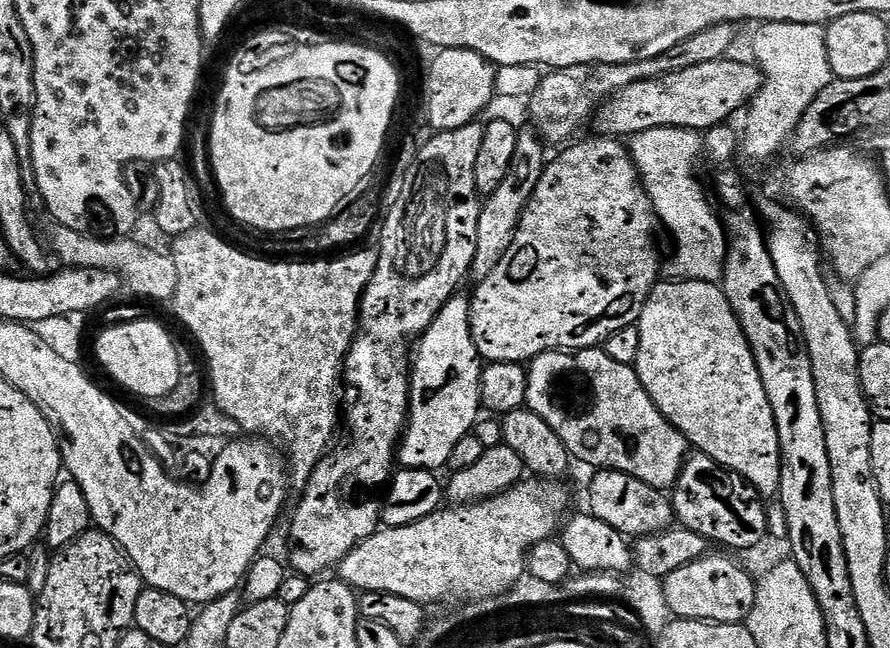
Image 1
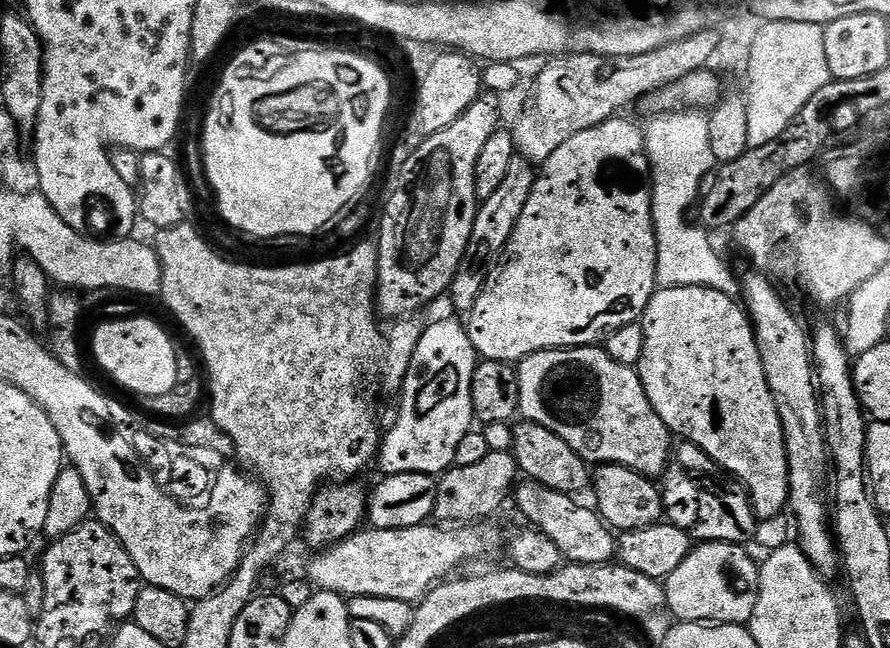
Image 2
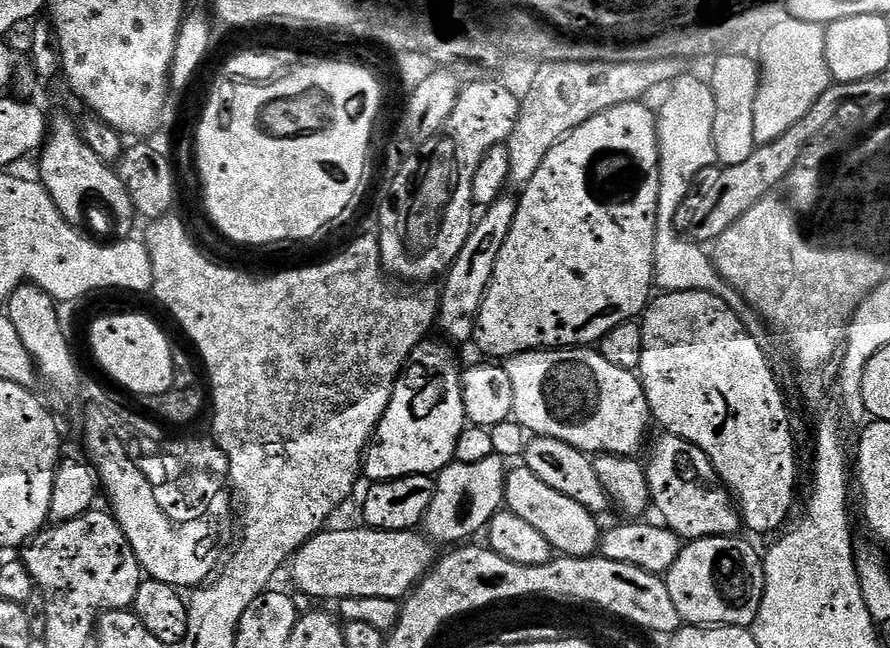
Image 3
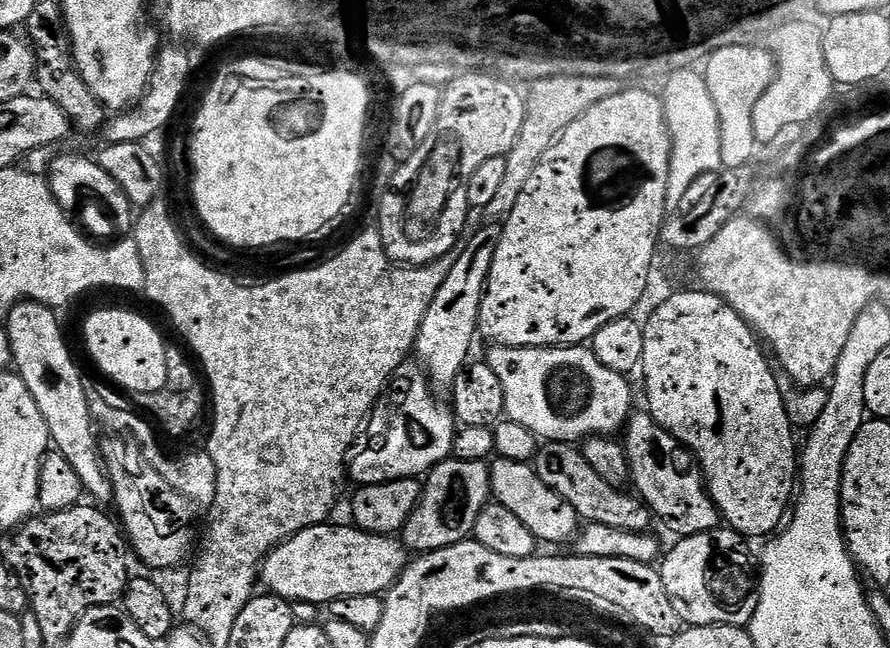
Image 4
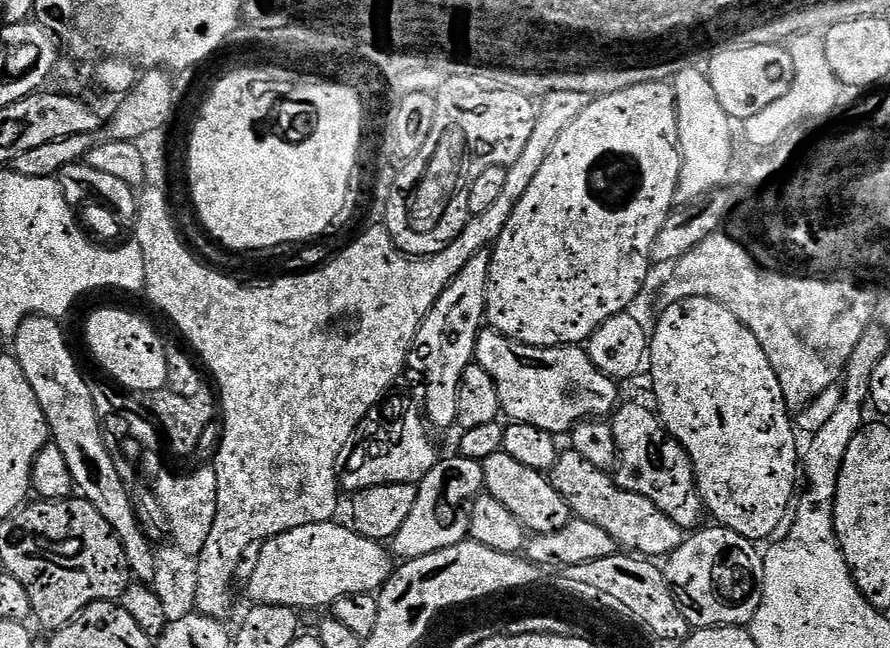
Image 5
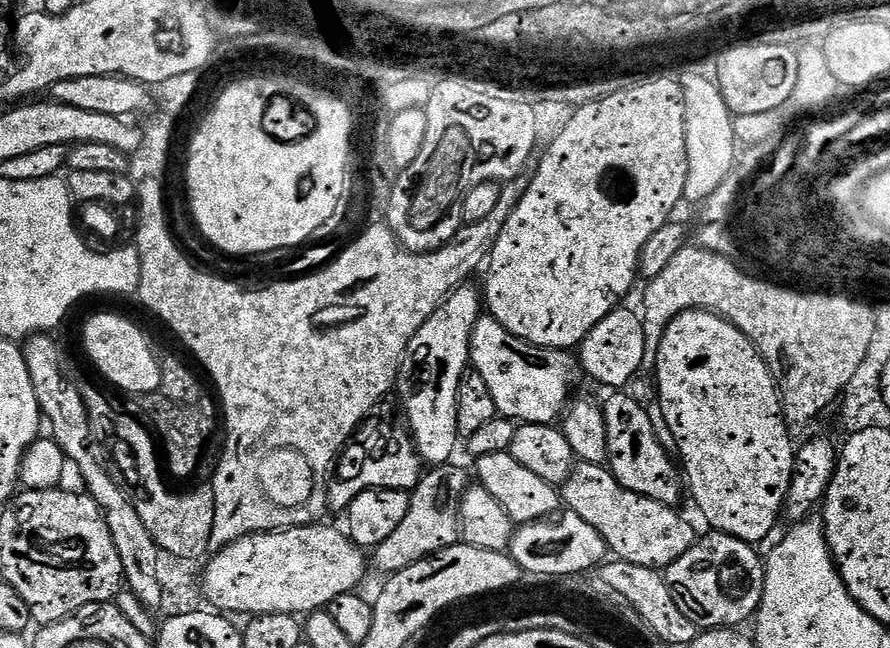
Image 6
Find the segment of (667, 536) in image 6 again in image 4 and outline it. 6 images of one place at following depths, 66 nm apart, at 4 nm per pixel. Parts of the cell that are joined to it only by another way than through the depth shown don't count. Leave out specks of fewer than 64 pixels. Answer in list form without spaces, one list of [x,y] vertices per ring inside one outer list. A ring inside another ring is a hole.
[[[545,443],[539,449],[534,461],[536,472],[574,510],[580,515],[581,521],[588,524],[610,526],[614,530],[627,532],[648,532],[651,529],[654,513],[643,500],[637,498],[631,491],[623,492],[623,487],[613,481],[605,480],[602,473],[594,470],[590,462],[586,462],[583,451],[570,444]]]

